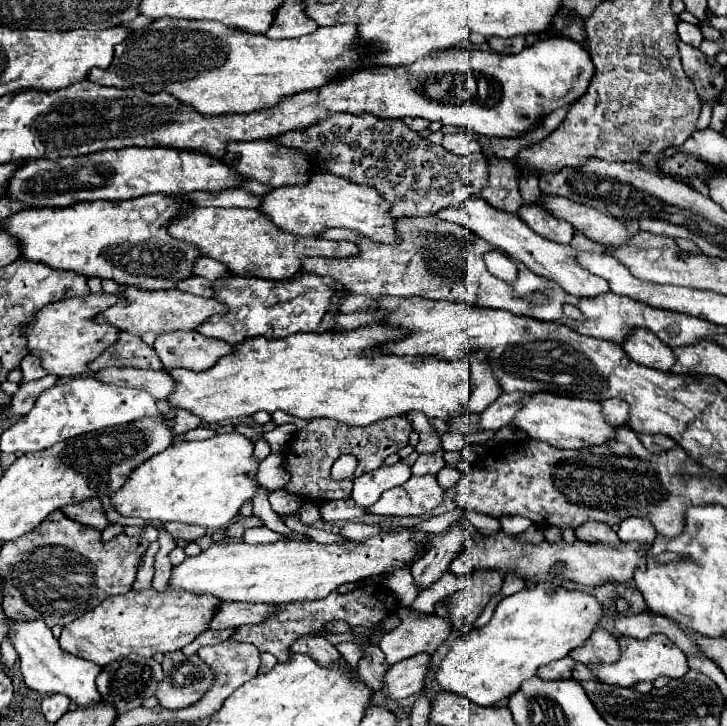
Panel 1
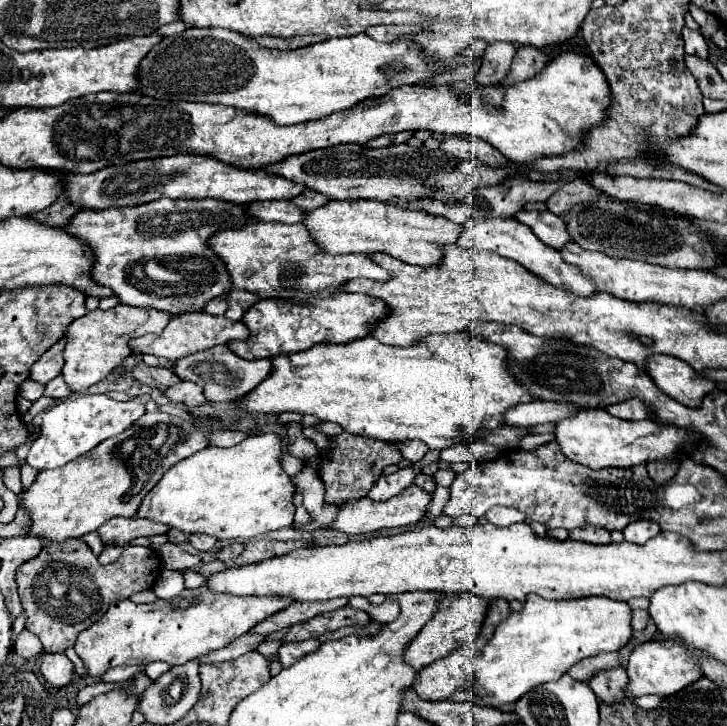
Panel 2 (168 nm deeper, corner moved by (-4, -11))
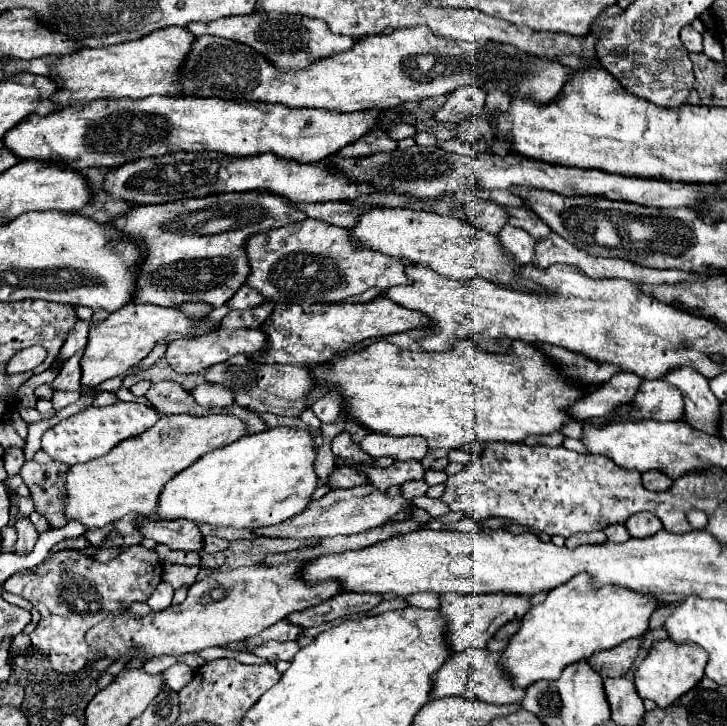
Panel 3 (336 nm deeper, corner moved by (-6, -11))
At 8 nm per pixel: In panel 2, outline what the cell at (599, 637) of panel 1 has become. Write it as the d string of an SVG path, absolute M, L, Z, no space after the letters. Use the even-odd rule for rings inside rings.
M622 666L612 670L602 670L590 680L590 688L604 704L622 704L624 702L624 690L628 686L628 674Z

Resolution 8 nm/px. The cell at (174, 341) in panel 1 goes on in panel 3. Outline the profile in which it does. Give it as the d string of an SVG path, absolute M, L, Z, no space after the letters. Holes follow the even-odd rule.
M240 354L224 364L212 364L208 372L204 372L206 382L222 384L230 388L234 394L234 402L242 408L256 410L256 412L272 412L282 416L298 416L306 408L306 394L312 390L312 380L308 368L298 368L290 364L258 364L252 362L248 356Z

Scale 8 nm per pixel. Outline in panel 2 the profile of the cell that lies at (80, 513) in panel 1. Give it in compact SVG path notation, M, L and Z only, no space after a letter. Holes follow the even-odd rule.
M114 518L102 524L98 534L102 536L104 544L118 544L124 546L130 540L138 536L156 536L156 534L168 534L166 524L158 524L144 518Z

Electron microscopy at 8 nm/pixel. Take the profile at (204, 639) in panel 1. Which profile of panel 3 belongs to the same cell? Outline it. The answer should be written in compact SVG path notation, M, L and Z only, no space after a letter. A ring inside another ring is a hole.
M280 620L278 624L274 624L274 626L270 626L270 628L262 630L262 632L256 634L256 636L246 638L244 642L246 642L246 644L262 644L262 642L268 642L268 640L278 640L278 642L296 640L300 632L302 632L300 626L294 626L294 624L290 624L290 622Z

